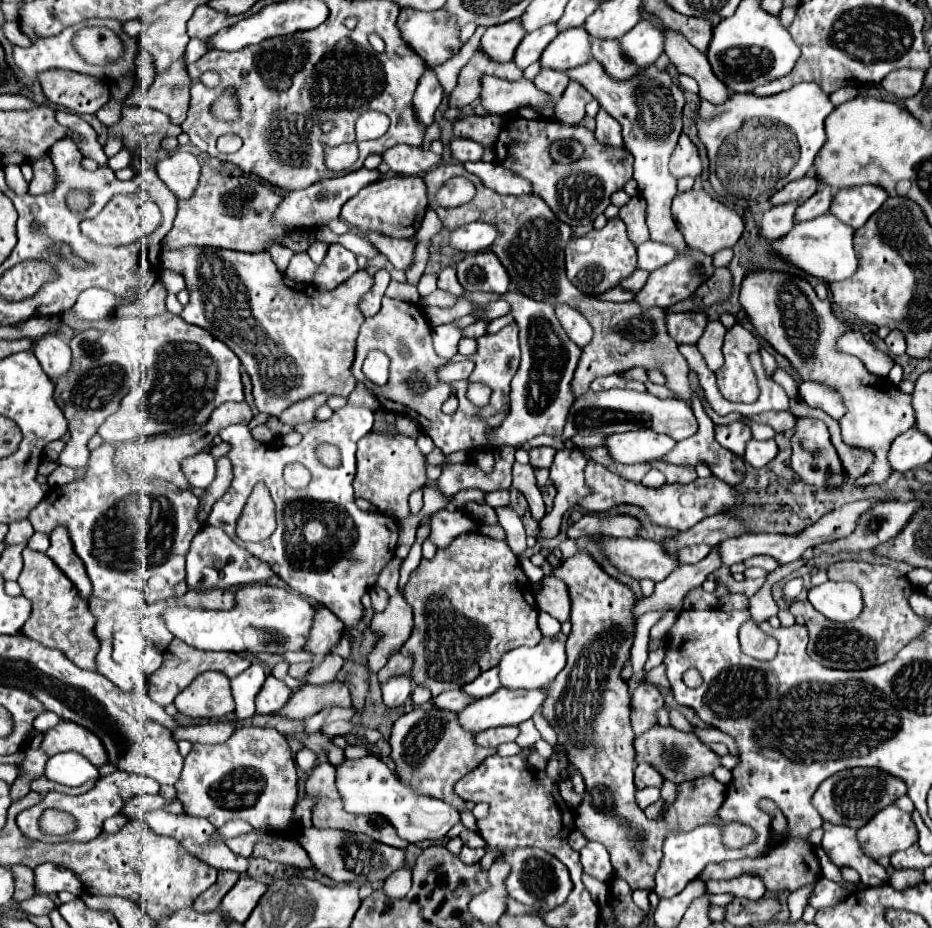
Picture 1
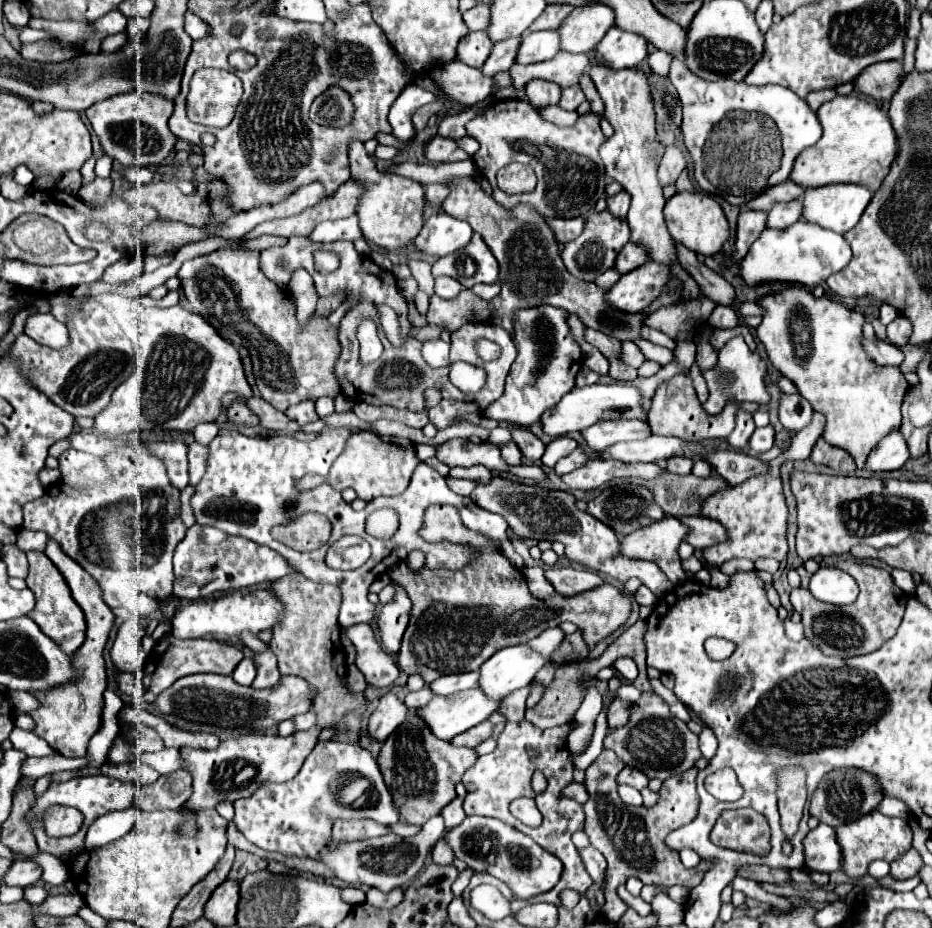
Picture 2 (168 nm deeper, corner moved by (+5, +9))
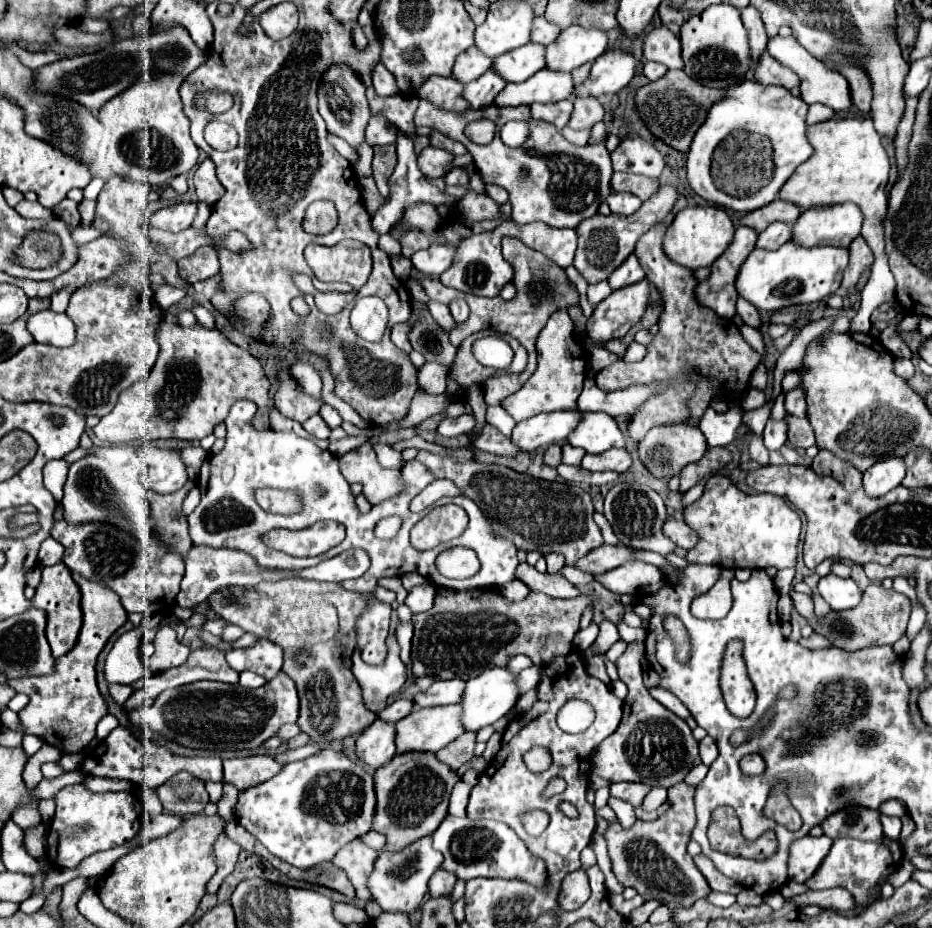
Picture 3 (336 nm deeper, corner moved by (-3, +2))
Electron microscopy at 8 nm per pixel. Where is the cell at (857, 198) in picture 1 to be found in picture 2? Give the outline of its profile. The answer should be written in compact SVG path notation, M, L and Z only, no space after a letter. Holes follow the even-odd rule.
M828 184L822 188L808 188L802 200L802 218L838 234L846 234L858 224L870 200L872 192L858 184Z

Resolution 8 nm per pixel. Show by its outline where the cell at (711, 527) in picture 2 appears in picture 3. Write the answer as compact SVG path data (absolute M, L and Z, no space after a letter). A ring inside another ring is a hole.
M668 519L664 525L662 525L662 533L672 539L678 547L682 549L692 549L698 541L698 535L684 523L684 521L674 521L674 519Z

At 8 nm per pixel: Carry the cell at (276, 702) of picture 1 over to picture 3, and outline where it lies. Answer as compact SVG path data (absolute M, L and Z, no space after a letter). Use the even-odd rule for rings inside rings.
M264 637L256 641L256 645L248 649L232 649L226 653L226 661L234 671L254 671L270 681L282 669L282 649L266 641Z

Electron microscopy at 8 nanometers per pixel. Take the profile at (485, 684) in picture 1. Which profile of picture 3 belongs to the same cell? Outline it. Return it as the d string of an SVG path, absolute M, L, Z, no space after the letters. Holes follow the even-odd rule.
M450 679L450 681L434 681L426 693L416 693L412 697L414 705L420 707L438 707L458 703L464 691L464 681Z

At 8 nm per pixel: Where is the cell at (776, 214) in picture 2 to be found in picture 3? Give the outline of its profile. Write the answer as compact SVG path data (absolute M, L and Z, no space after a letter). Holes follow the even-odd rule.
M772 223L770 227L766 227L766 229L758 235L756 247L774 251L774 249L778 249L780 245L784 245L790 237L792 237L792 223Z

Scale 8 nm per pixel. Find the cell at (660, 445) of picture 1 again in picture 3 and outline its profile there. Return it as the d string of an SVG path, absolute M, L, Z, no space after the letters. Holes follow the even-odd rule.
M588 411L566 441L572 447L582 447L586 453L602 453L612 447L624 447L626 437L610 415Z

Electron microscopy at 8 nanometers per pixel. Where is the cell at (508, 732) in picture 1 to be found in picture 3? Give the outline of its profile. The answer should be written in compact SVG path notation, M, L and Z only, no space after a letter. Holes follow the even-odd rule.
M462 733L448 747L436 751L436 757L442 763L446 763L450 769L458 769L460 765L464 765L464 763L468 763L472 759L474 745L476 745L476 733Z

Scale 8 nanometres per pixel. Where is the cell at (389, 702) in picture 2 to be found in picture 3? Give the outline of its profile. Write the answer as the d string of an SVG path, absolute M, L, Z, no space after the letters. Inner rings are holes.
M376 719L368 729L362 731L362 735L356 739L356 755L360 761L364 761L368 767L378 769L384 763L388 763L394 753L396 753L396 745L394 745L394 725L392 723L384 723L380 719Z

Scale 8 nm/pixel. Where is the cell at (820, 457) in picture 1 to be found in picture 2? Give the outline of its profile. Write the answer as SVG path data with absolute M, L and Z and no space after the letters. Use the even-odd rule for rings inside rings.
M782 394L780 400L780 422L788 432L800 432L812 422L812 406L800 394Z

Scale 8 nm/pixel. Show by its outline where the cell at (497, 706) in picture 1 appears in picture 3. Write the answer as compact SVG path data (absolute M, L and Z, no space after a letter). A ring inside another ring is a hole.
M460 705L428 707L412 711L408 717L396 723L396 753L430 751L446 747L454 741L464 727L460 725Z

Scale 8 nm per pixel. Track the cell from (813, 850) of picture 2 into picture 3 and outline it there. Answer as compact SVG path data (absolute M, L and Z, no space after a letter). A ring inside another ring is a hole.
M806 835L802 839L796 839L790 845L790 857L788 857L788 877L796 883L804 883L814 875L814 871L820 867L822 859L828 855L832 847L832 839L826 835L812 837Z

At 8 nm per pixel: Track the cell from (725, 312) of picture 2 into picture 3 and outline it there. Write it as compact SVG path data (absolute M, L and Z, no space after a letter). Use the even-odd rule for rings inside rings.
M742 325L742 327L740 327L740 333L742 333L742 337L748 341L748 345L750 345L754 351L758 351L760 355L764 355L764 339L762 339L762 333L760 333L758 329L748 327L748 325Z

